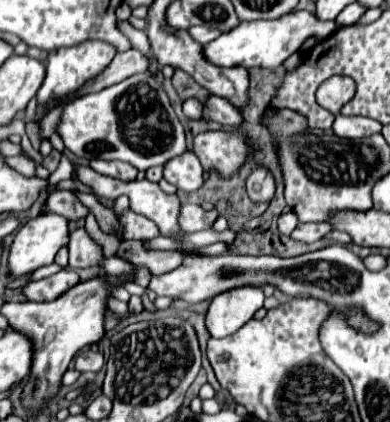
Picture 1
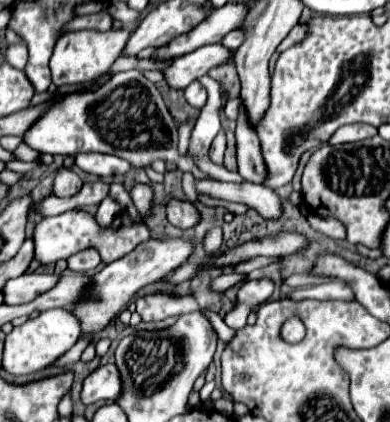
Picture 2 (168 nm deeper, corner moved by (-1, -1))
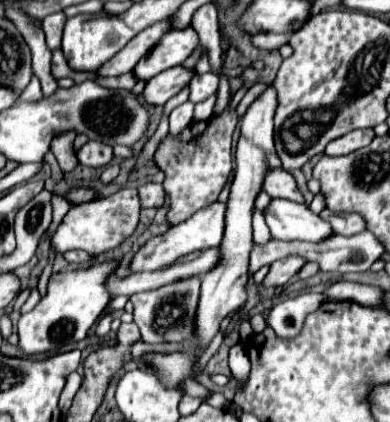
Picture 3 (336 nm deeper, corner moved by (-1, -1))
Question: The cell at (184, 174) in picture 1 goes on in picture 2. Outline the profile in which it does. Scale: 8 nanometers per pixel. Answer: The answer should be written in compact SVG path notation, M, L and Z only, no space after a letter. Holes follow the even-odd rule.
M207 179L207 181L195 181L195 187L197 191L207 193L217 199L245 203L247 207L259 211L263 219L279 219L283 215L283 203L279 195L265 185L255 185L255 183L237 185L237 183L223 183L223 181Z

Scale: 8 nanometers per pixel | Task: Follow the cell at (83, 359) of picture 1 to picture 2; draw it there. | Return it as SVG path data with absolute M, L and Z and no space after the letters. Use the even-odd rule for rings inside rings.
M105 365L95 369L85 381L81 391L81 401L85 405L95 403L99 399L105 401L117 401L121 395L121 381L119 381L119 369L115 365Z

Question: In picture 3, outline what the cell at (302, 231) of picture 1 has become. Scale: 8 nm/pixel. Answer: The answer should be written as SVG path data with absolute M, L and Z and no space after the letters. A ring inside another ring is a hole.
M323 209L319 215L321 215L321 217L333 227L333 231L339 233L339 235L351 237L351 235L357 235L357 233L365 231L363 219L359 219L359 215L351 215L351 213L339 213L339 215L337 215L337 213L329 211L329 209Z

